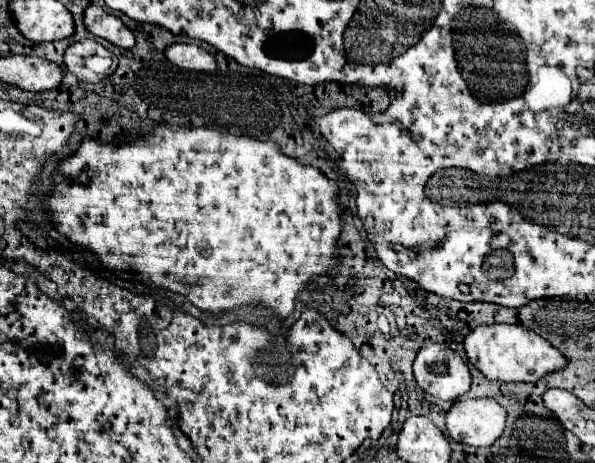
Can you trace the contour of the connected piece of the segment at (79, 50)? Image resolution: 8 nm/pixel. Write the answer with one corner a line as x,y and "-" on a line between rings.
84,39
84,41
76,41
72,43
66,51
64,51
64,65
70,73
74,73
80,81
90,81
90,83
96,83
96,81
102,81
104,77
102,75
96,75
92,71
88,71
84,67
84,59
88,55
104,55
104,57
110,57
112,53
106,51
98,41
94,39

